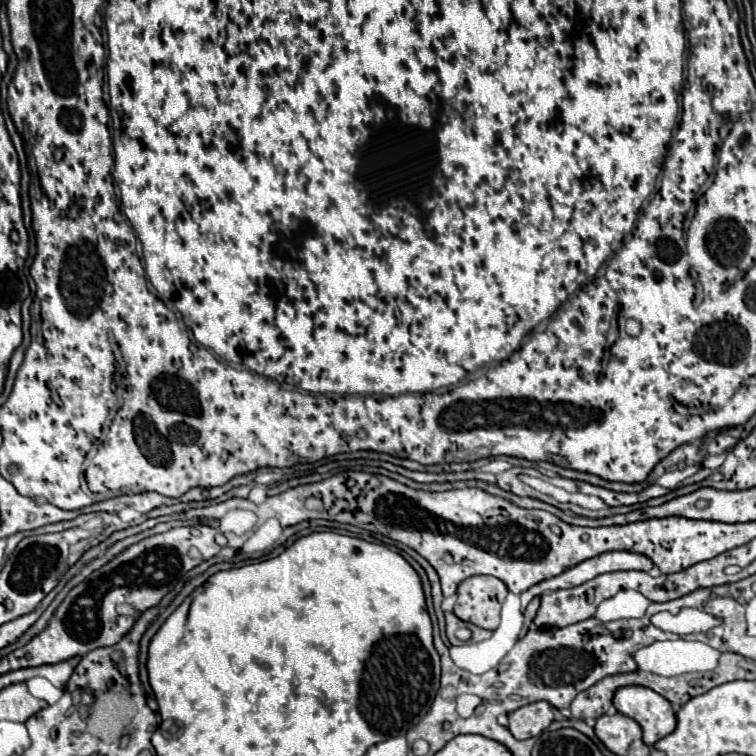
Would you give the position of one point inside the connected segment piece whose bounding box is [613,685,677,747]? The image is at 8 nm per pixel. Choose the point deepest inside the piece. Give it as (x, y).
(654, 713)

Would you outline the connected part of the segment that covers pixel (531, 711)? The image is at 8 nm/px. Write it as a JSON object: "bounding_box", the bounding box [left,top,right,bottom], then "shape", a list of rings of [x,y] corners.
{"bounding_box":[507,701,553,739],"shape":[[[535,701],[509,713],[507,729],[515,739],[531,739],[541,735],[553,721],[553,707],[545,701]]]}

